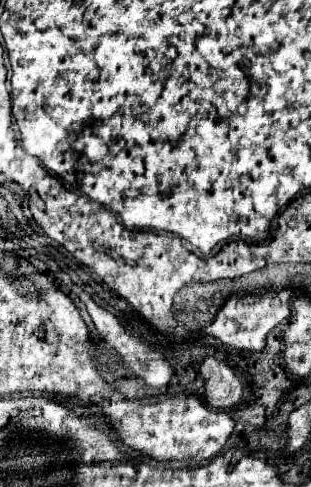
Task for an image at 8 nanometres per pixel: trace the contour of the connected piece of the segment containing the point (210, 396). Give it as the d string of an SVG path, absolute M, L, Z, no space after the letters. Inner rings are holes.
M208 357L202 363L202 377L204 377L205 399L210 407L224 409L240 401L242 383L226 363Z

